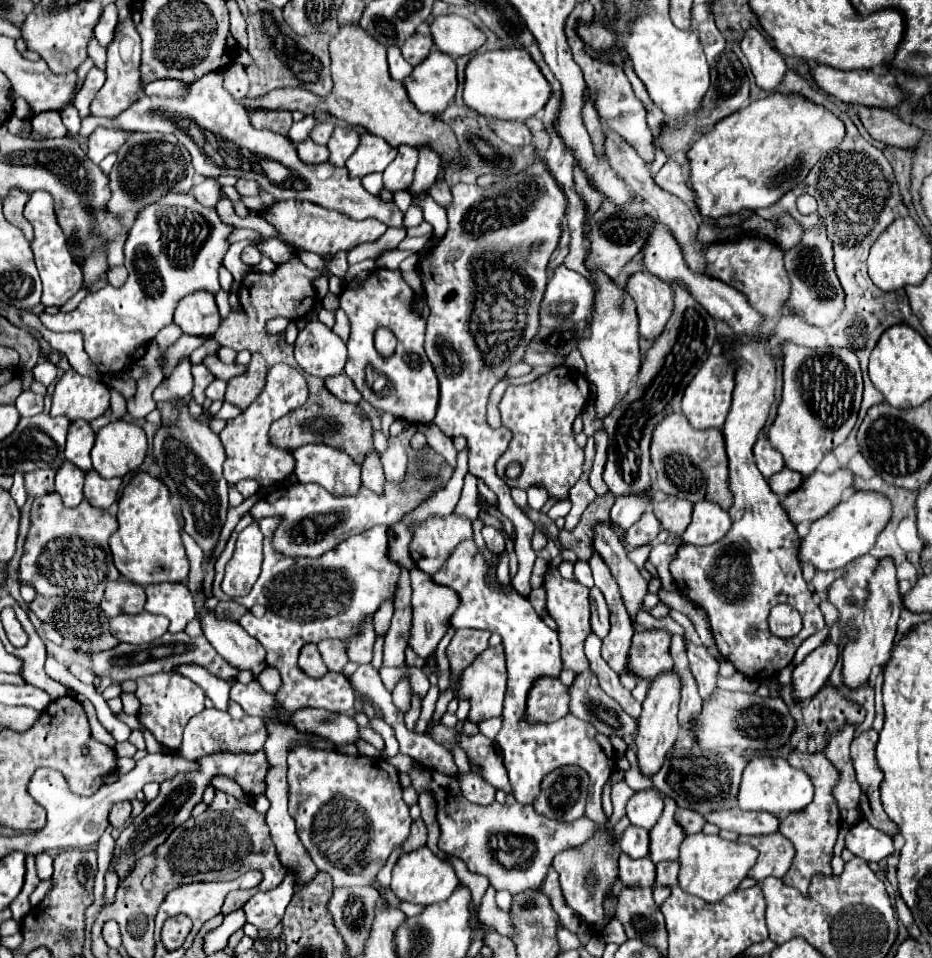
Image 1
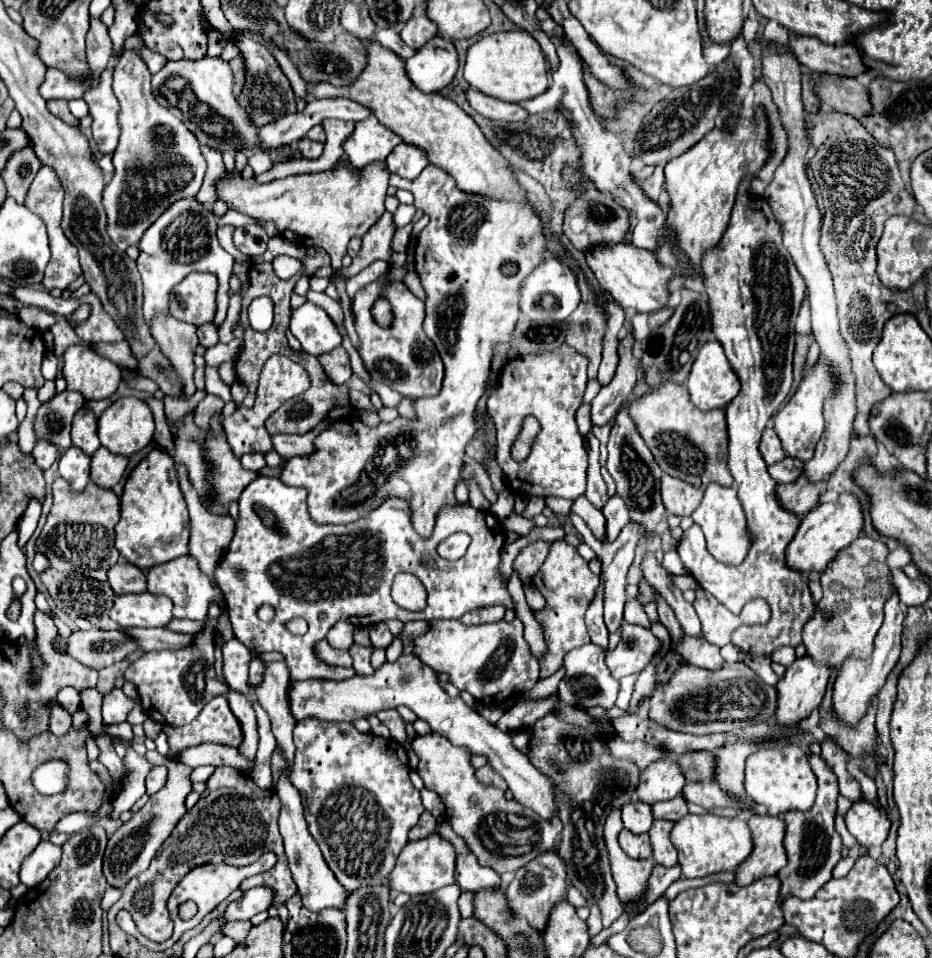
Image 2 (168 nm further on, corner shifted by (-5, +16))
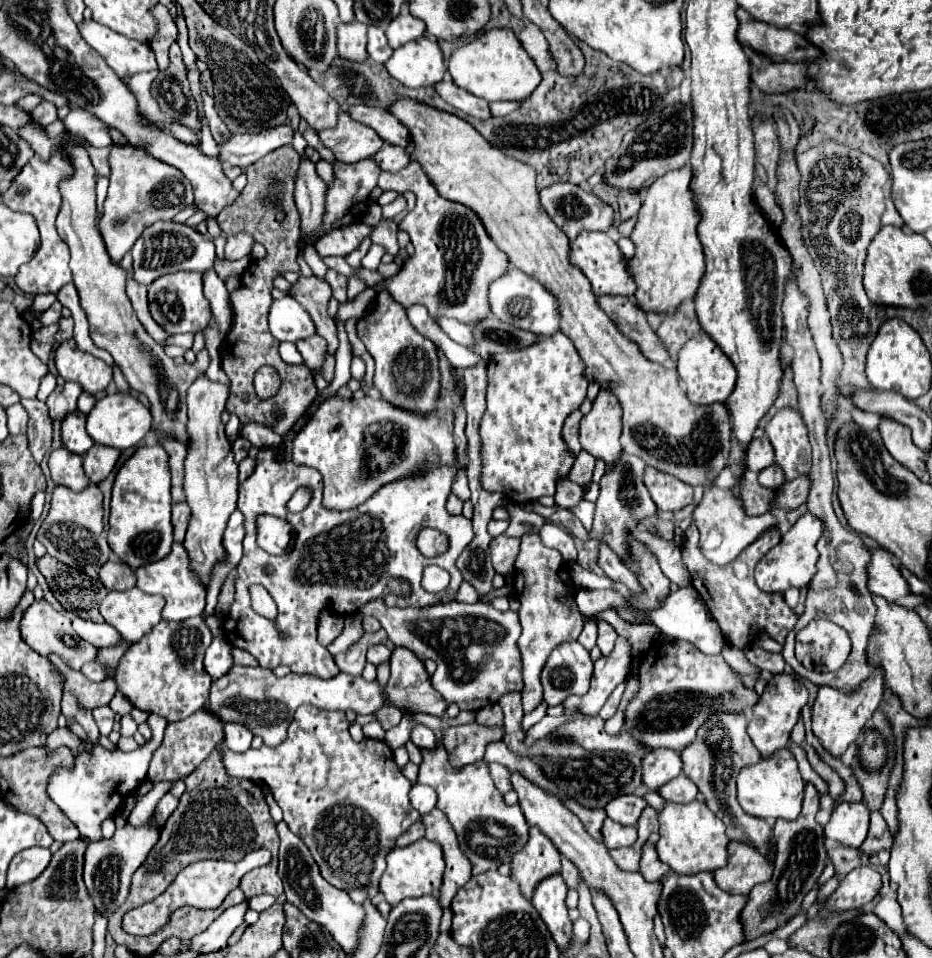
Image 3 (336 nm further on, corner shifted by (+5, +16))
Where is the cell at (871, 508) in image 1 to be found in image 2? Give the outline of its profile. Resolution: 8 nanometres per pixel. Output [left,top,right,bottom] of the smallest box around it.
[786,492,864,572]

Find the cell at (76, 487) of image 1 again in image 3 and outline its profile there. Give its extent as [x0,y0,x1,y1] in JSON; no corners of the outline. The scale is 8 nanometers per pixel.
[48,448,90,492]

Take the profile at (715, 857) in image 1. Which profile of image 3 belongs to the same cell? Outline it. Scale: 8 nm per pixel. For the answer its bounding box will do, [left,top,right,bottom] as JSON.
[656,800,728,874]

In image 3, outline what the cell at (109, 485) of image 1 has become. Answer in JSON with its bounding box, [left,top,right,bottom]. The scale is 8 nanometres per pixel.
[84,444,120,484]

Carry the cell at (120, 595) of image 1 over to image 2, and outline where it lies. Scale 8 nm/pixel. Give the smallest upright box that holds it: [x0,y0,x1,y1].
[108,560,146,594]

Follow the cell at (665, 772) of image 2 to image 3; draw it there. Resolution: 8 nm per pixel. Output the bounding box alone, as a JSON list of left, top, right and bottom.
[642,748,682,790]

